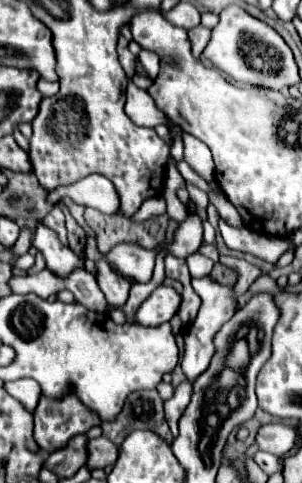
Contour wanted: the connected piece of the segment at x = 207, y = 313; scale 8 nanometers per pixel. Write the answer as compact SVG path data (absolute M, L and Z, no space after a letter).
M206 275L206 277L202 277L202 279L192 278L192 287L194 287L194 291L200 295L202 307L200 307L198 317L194 319L194 323L190 323L190 325L186 327L186 331L184 331L182 371L184 371L186 379L196 381L198 375L202 375L202 373L208 369L208 365L210 365L214 353L216 353L216 349L214 349L214 335L220 331L220 327L222 327L226 321L230 321L230 319L236 315L236 311L238 311L238 299L236 299L236 295L234 295L234 285L222 285L222 283L218 283L216 279L212 279L210 275Z

